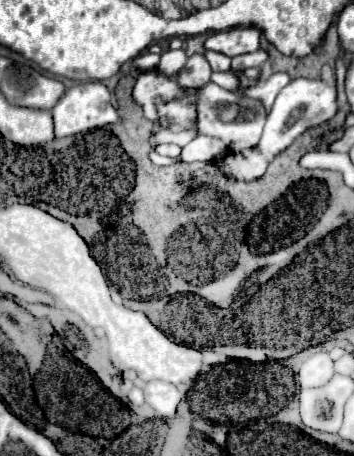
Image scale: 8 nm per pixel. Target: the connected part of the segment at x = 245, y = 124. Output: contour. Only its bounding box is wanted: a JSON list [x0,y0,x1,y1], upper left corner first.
[192,82,264,150]

